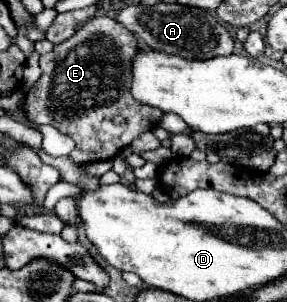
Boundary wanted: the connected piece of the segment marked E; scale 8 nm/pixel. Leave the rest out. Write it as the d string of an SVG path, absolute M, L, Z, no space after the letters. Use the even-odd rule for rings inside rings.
M94 17L82 23L82 27L68 41L54 45L52 53L40 57L42 77L26 95L26 113L34 125L52 125L60 133L76 141L76 147L70 153L70 159L74 163L82 165L82 163L112 159L124 147L128 147L132 139L136 139L144 131L154 129L156 123L162 119L160 109L152 109L150 105L140 105L132 97L132 93L128 93L128 85L132 85L132 57L136 57L136 49L140 49L140 43L116 19Z

